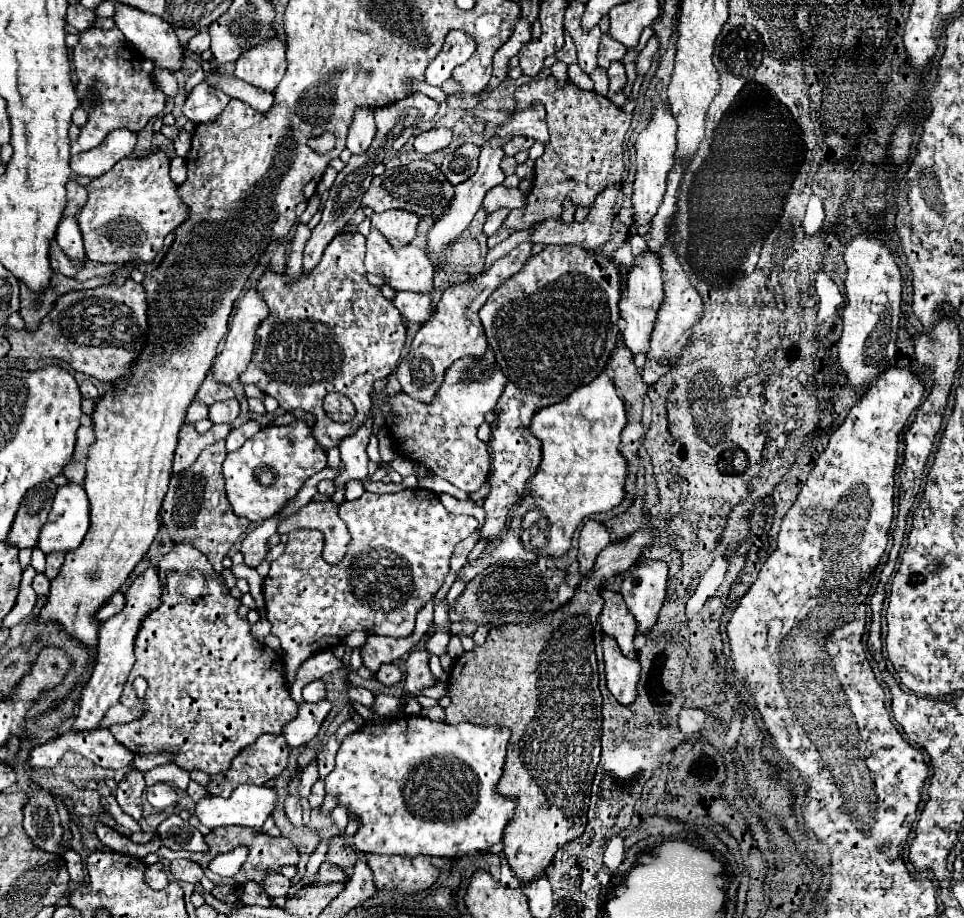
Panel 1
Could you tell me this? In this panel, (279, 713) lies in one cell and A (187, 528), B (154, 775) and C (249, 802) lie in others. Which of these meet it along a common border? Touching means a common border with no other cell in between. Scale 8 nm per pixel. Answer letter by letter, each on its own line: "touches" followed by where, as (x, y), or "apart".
A: touches (202, 554)
B: touches (181, 767)
C: apart

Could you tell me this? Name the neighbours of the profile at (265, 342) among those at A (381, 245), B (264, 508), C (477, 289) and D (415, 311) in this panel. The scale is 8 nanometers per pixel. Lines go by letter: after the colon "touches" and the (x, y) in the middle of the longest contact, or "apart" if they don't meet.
A: touches (364, 256)
B: touches (317, 441)
C: touches (397, 362)
D: touches (398, 310)

